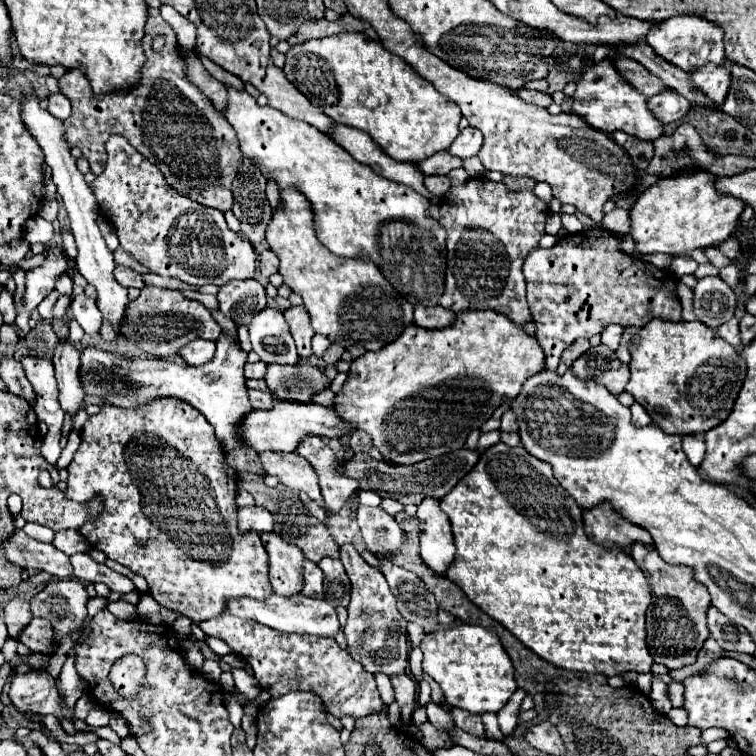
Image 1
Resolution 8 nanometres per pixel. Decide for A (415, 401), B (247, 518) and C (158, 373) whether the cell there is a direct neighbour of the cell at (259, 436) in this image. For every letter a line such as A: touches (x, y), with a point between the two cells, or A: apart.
A: touches (343, 419)
B: apart
C: touches (240, 426)

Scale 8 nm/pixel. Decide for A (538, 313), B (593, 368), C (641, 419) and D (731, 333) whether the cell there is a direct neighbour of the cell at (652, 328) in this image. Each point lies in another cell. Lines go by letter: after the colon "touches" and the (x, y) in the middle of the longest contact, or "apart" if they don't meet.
A: touches (660, 317)
B: touches (629, 376)
C: touches (645, 410)
D: touches (725, 340)

